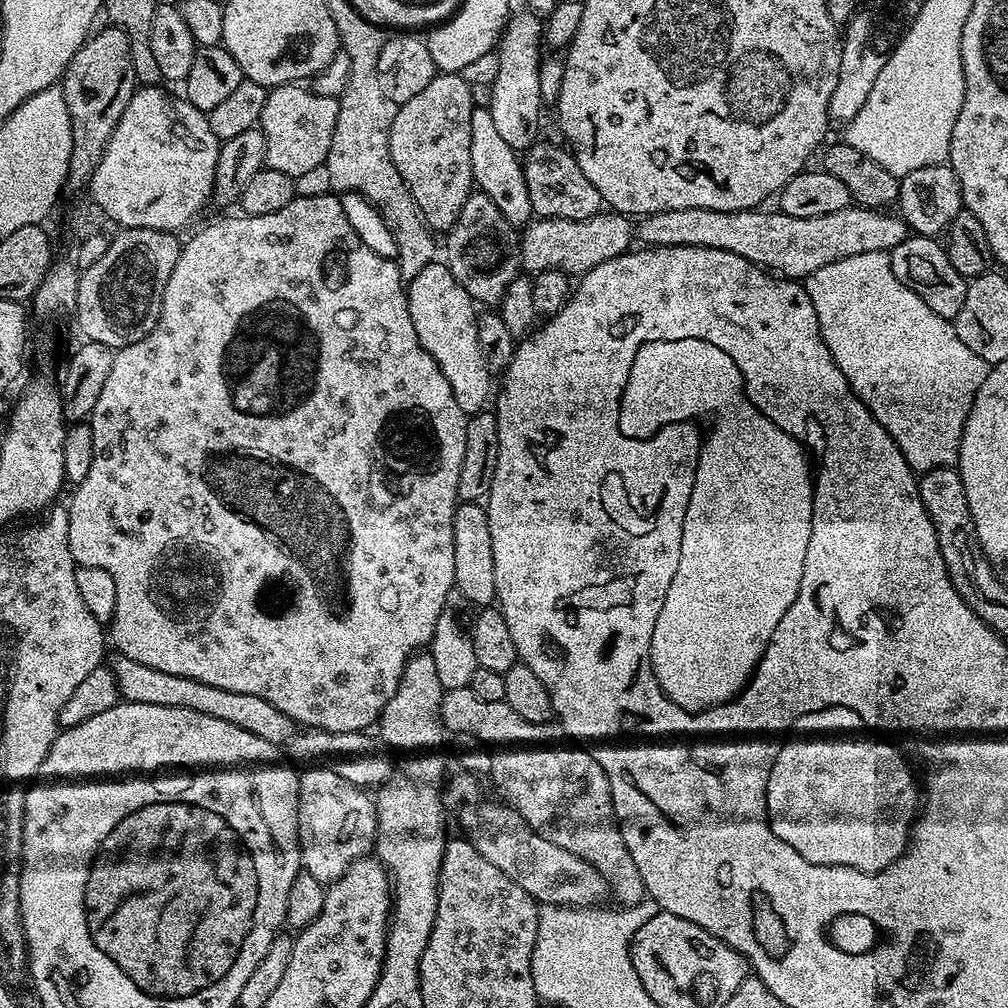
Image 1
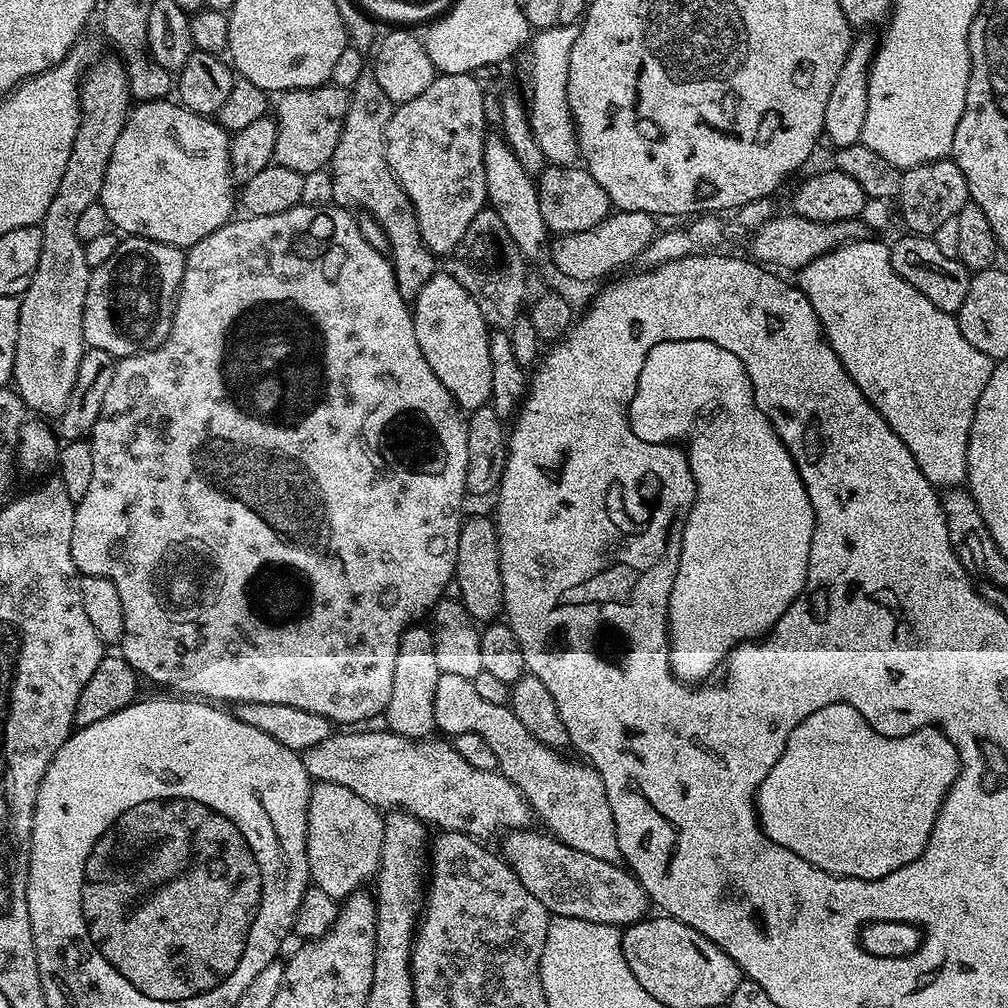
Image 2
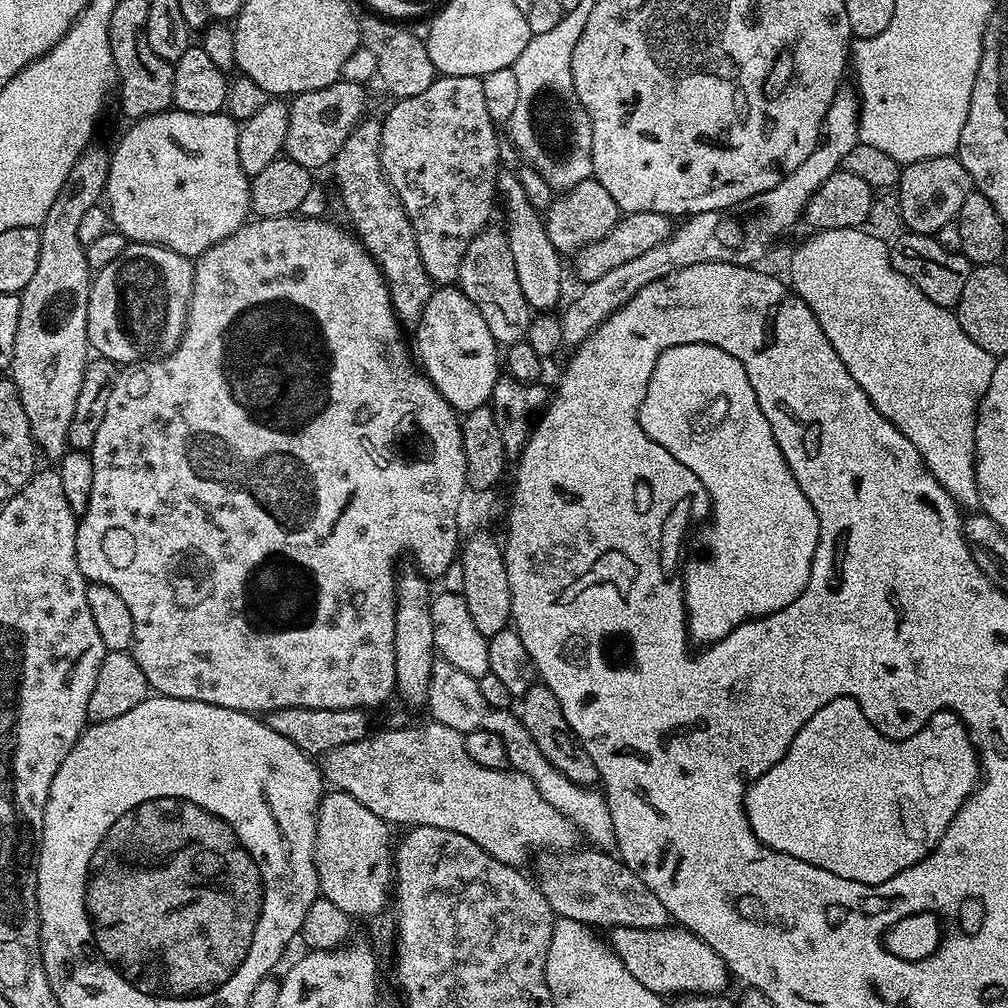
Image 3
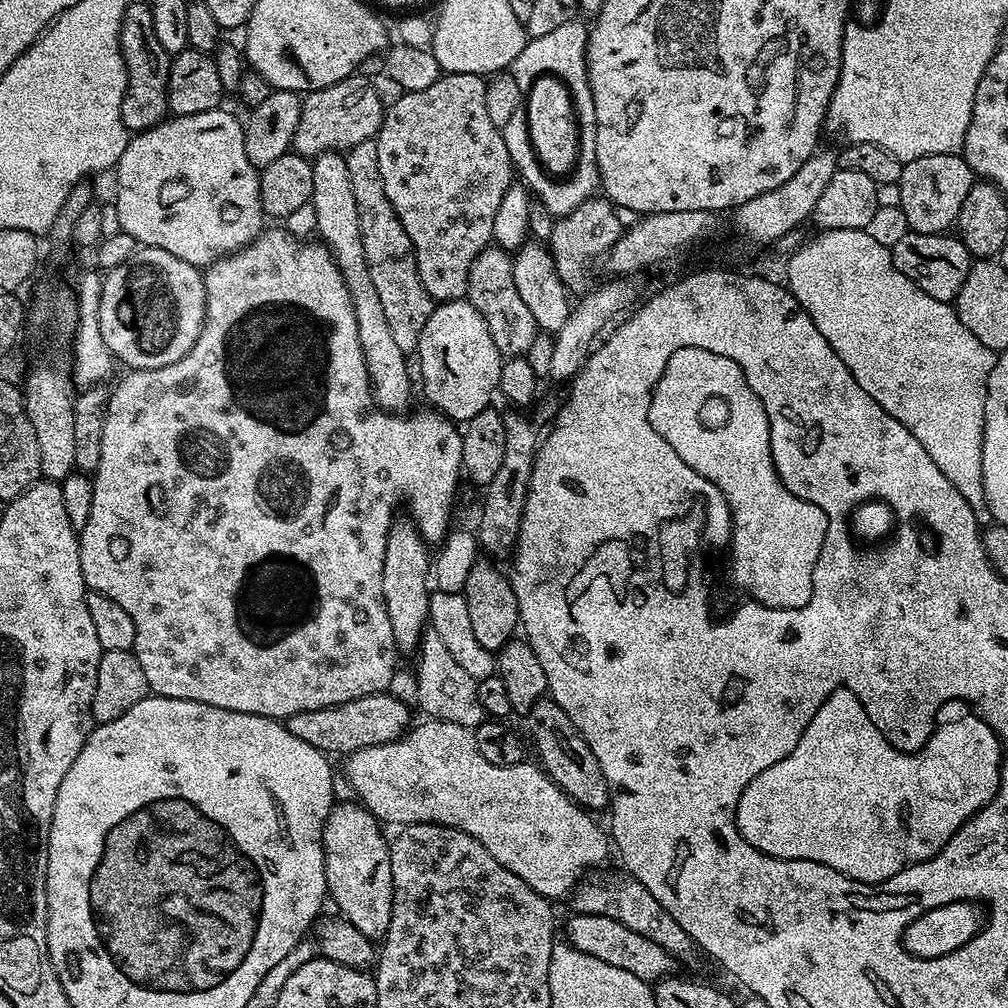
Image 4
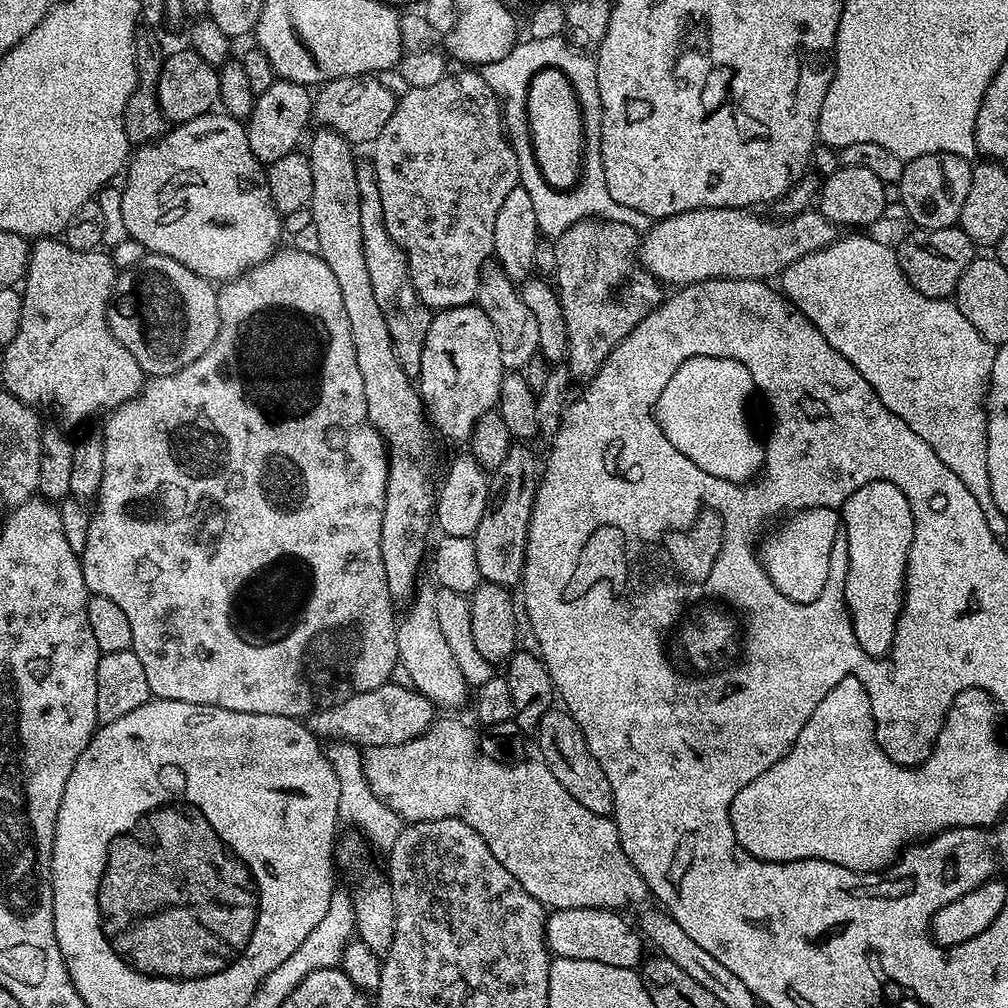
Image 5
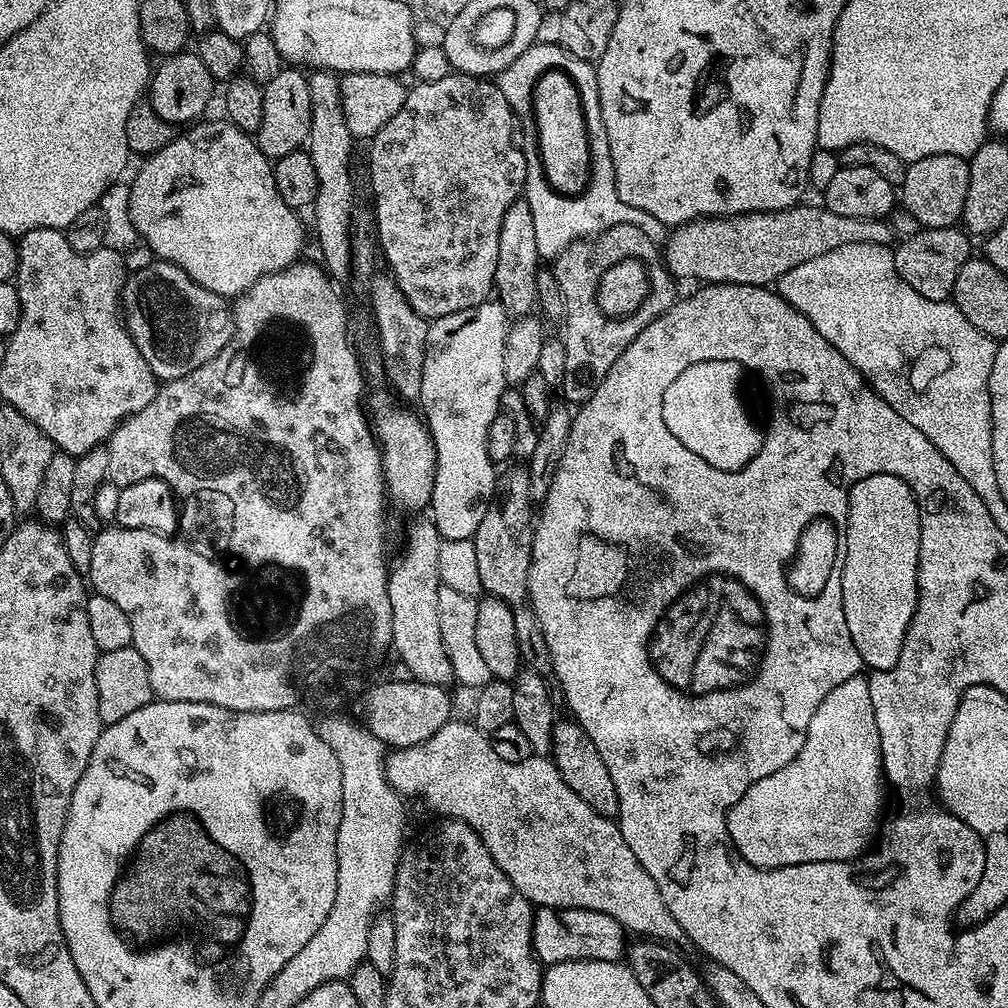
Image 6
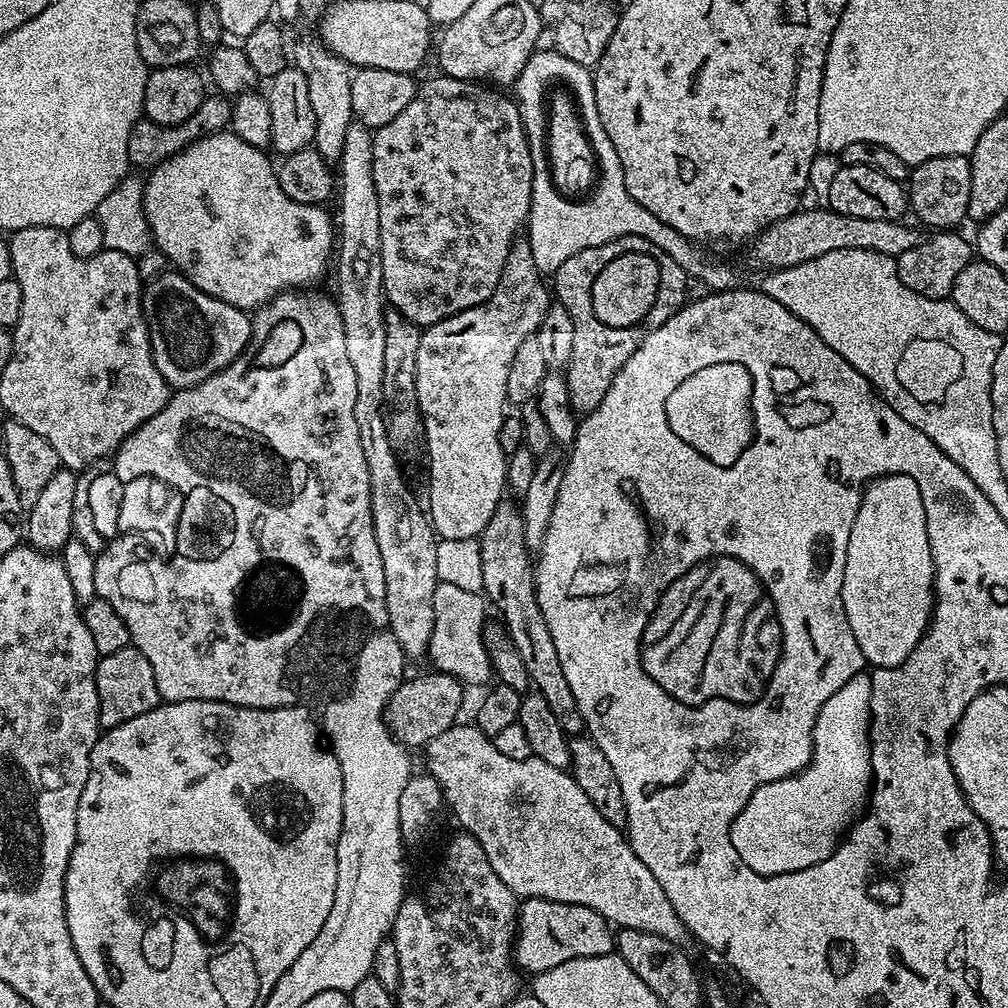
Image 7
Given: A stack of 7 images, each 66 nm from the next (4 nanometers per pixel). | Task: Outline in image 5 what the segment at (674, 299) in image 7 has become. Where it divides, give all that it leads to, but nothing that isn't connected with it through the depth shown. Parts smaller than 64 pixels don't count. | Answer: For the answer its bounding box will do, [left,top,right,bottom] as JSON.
[554,218,662,382]

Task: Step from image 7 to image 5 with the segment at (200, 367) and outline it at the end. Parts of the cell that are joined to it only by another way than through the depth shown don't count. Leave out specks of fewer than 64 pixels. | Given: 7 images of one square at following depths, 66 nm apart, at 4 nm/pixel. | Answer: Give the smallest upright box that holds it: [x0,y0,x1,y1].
[108,254,220,377]

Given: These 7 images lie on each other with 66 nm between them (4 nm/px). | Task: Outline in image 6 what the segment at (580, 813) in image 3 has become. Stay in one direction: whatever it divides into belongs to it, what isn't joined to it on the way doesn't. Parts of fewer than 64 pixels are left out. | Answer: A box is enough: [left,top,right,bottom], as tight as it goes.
[388,519,453,684]

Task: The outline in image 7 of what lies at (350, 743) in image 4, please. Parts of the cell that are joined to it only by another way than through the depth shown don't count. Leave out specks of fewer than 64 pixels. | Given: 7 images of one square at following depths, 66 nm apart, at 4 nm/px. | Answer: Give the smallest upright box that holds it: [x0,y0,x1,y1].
[384,670,465,750]

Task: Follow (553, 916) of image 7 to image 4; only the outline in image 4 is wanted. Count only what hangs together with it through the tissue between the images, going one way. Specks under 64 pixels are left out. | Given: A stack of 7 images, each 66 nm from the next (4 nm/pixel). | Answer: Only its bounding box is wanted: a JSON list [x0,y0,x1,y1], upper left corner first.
[567,915,670,982]

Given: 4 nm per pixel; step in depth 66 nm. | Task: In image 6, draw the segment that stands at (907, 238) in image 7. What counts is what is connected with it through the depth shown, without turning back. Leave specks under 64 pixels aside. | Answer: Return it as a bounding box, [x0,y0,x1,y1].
[662,202,893,286]

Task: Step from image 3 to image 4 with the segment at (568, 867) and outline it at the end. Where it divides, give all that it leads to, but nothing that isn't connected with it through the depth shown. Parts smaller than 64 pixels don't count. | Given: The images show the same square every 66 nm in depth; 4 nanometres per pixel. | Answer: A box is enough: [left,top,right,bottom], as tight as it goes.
[570,872,698,960]

